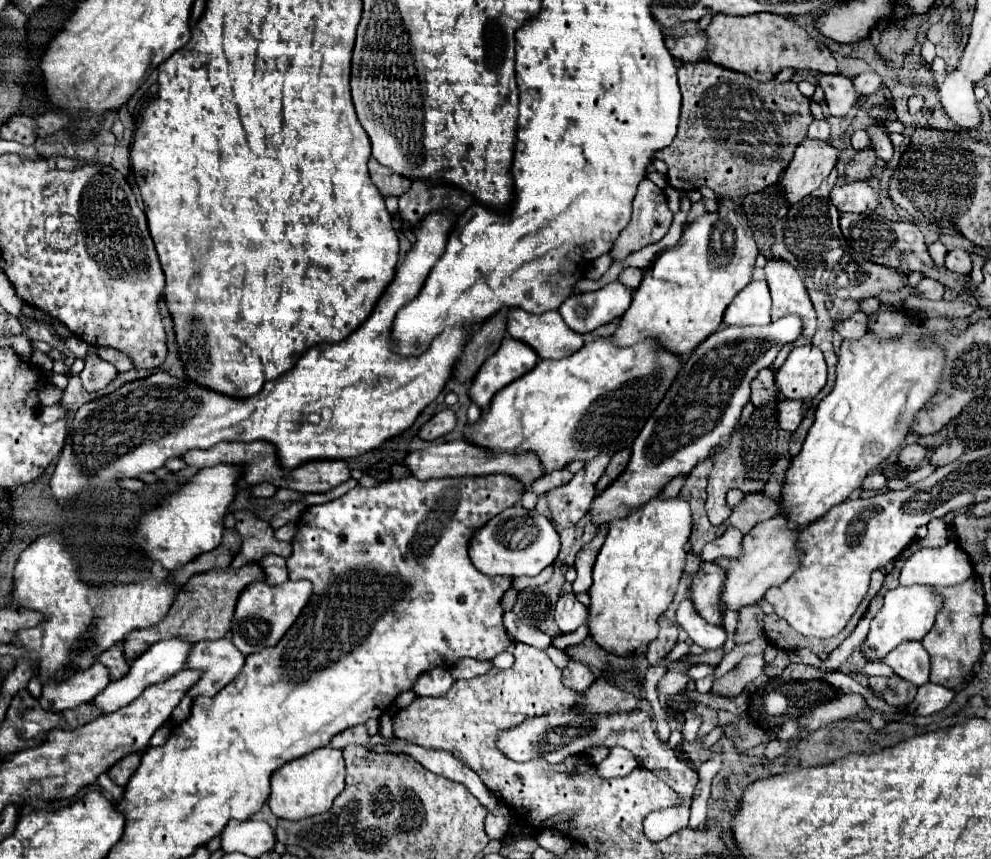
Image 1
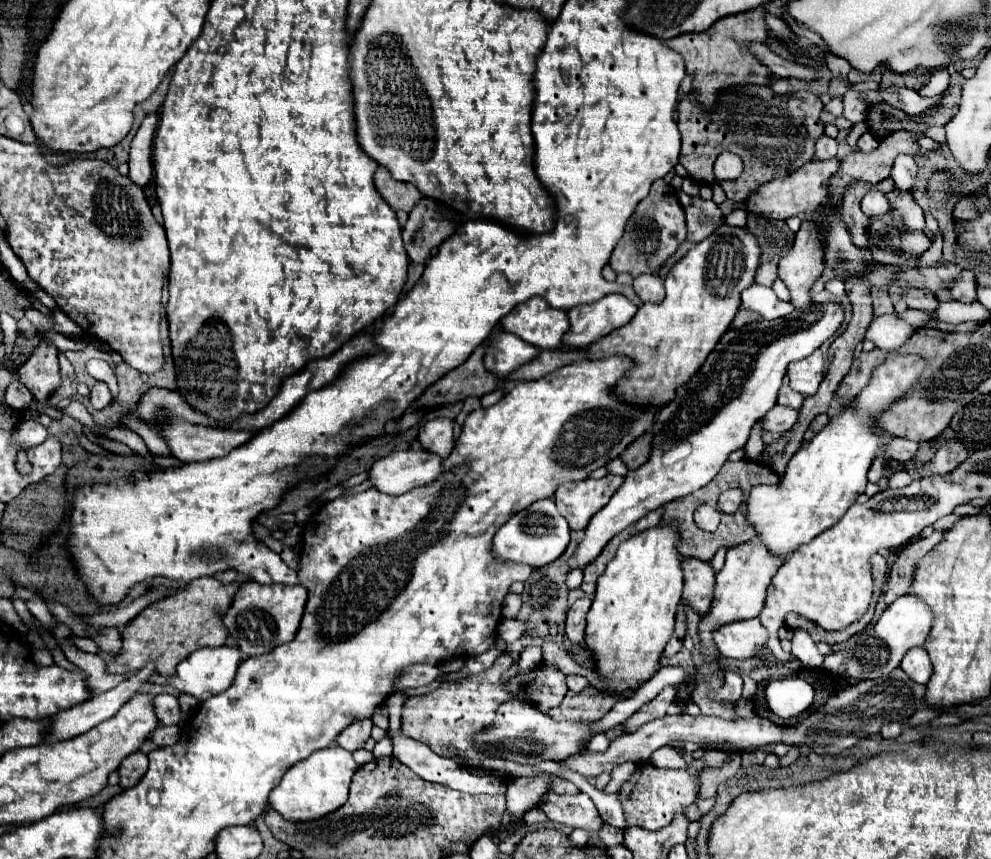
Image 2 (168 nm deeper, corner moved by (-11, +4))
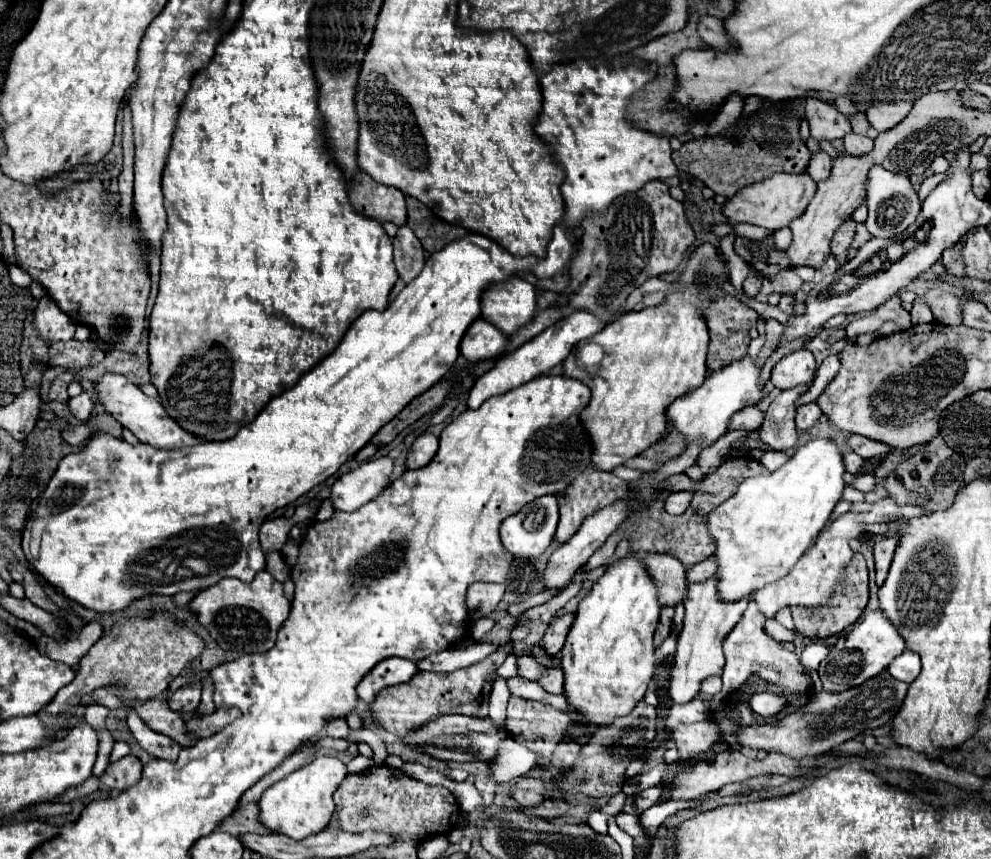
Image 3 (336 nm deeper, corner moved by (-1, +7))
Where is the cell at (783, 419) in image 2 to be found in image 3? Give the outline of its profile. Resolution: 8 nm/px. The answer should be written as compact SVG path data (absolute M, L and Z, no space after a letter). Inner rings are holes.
M752 405L752 407L748 407L748 409L738 411L738 413L732 417L732 421L730 421L730 431L732 431L732 429L752 431L752 429L758 429L762 423L764 423L764 413L762 413L756 405Z

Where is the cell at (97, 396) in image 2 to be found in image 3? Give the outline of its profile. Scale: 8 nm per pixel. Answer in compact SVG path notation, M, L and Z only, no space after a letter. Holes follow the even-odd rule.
M80 393L78 397L70 397L70 399L68 399L68 407L70 407L70 413L72 413L76 419L86 421L86 419L90 417L90 413L92 413L94 403L92 403L92 399L90 399L88 393Z

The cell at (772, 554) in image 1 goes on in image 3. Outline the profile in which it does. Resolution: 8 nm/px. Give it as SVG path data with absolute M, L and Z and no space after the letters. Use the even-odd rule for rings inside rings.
M710 577L704 583L688 585L688 593L684 597L684 607L686 607L686 617L684 625L678 637L676 645L676 655L674 655L674 669L670 671L670 687L668 695L674 703L688 703L694 699L694 695L700 691L700 685L704 679L722 675L724 669L724 651L722 651L722 641L726 639L726 633L734 629L734 625L740 621L748 599L736 601L736 603L722 603L716 595L714 587L716 579Z

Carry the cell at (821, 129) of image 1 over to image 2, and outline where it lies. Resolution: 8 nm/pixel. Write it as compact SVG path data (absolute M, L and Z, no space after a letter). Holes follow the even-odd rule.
M822 134L820 140L816 140L816 158L818 160L826 160L826 158L832 158L836 156L836 140L830 138L828 134Z

